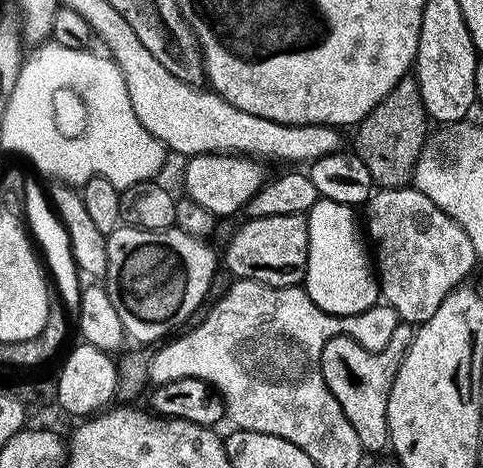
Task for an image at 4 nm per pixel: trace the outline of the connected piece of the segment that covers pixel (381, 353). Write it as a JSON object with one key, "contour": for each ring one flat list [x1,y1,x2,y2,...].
{"contour":[[401,324,389,336,389,344,380,350,365,348,357,340,341,336,333,336,325,344,321,352,321,372,329,392,341,404,341,412,345,412,345,420,353,424,353,432,357,432,357,440,361,440,364,451,388,449,389,436,389,392,393,388,393,380,401,368,401,360,405,360,407,350,411,347,413,330,410,325]]}

